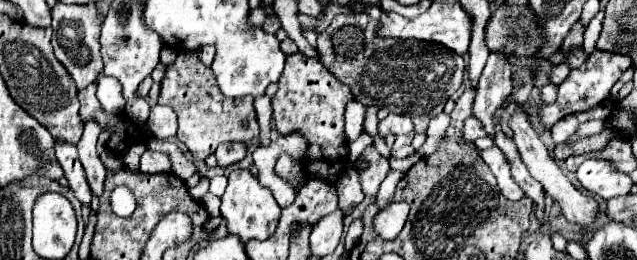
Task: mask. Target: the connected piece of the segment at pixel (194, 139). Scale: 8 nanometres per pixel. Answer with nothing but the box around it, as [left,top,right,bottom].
[158,51,258,159]

